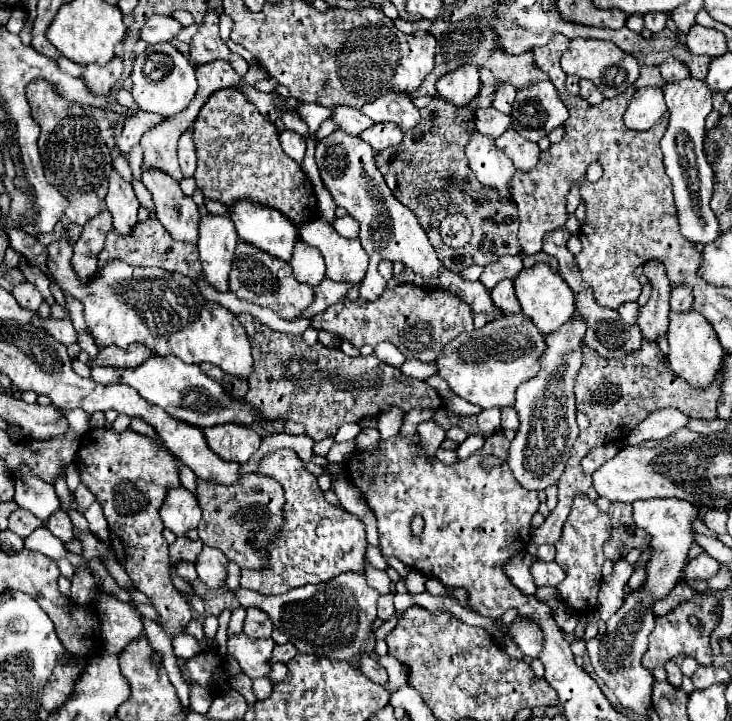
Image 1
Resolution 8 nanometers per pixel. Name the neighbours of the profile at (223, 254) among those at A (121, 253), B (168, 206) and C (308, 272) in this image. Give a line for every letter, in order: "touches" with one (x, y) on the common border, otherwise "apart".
A: touches (200, 260)
B: touches (197, 231)
C: apart

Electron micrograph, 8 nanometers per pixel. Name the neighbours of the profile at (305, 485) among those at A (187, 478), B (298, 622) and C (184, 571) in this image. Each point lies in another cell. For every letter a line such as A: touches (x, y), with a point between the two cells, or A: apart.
A: apart
B: touches (300, 586)
C: apart

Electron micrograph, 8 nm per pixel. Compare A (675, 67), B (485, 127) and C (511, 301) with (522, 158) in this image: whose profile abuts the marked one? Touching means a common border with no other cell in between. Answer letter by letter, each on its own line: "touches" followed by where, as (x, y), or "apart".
A: apart
B: touches (502, 133)
C: apart

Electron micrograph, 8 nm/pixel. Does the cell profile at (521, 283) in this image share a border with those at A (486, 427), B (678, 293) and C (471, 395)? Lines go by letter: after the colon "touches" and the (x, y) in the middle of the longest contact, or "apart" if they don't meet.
A: apart
B: apart
C: touches (533, 323)

